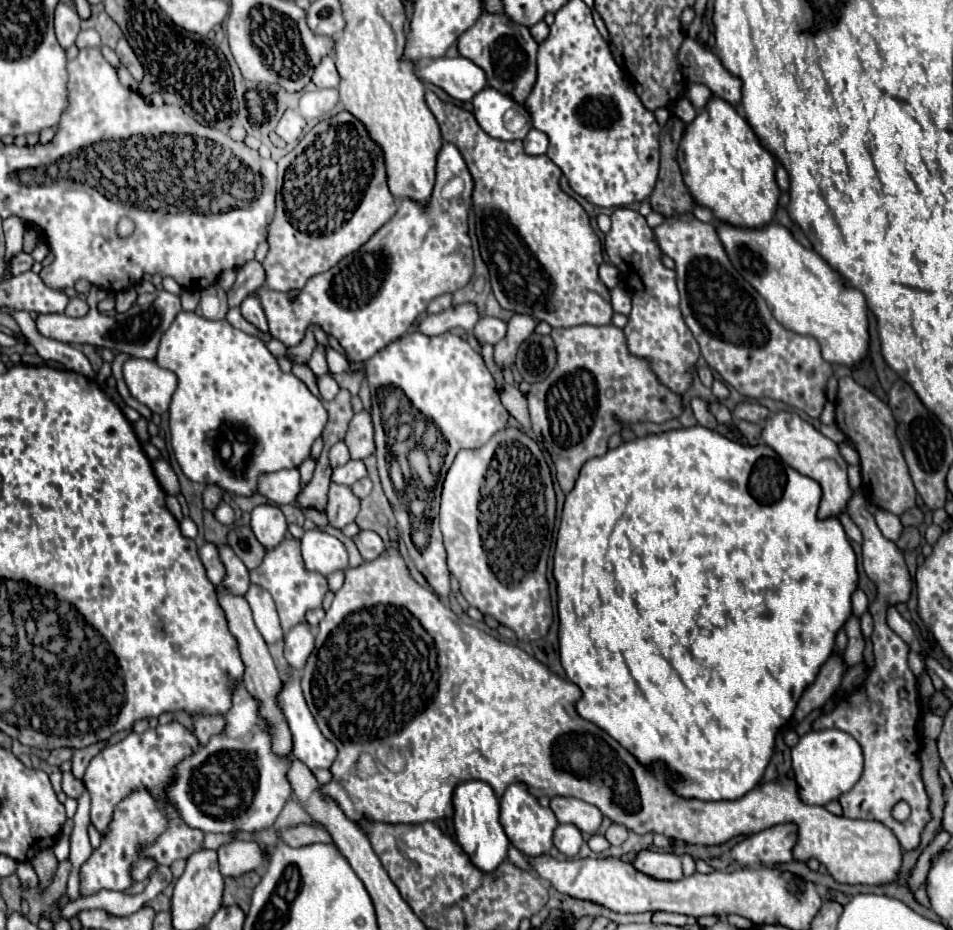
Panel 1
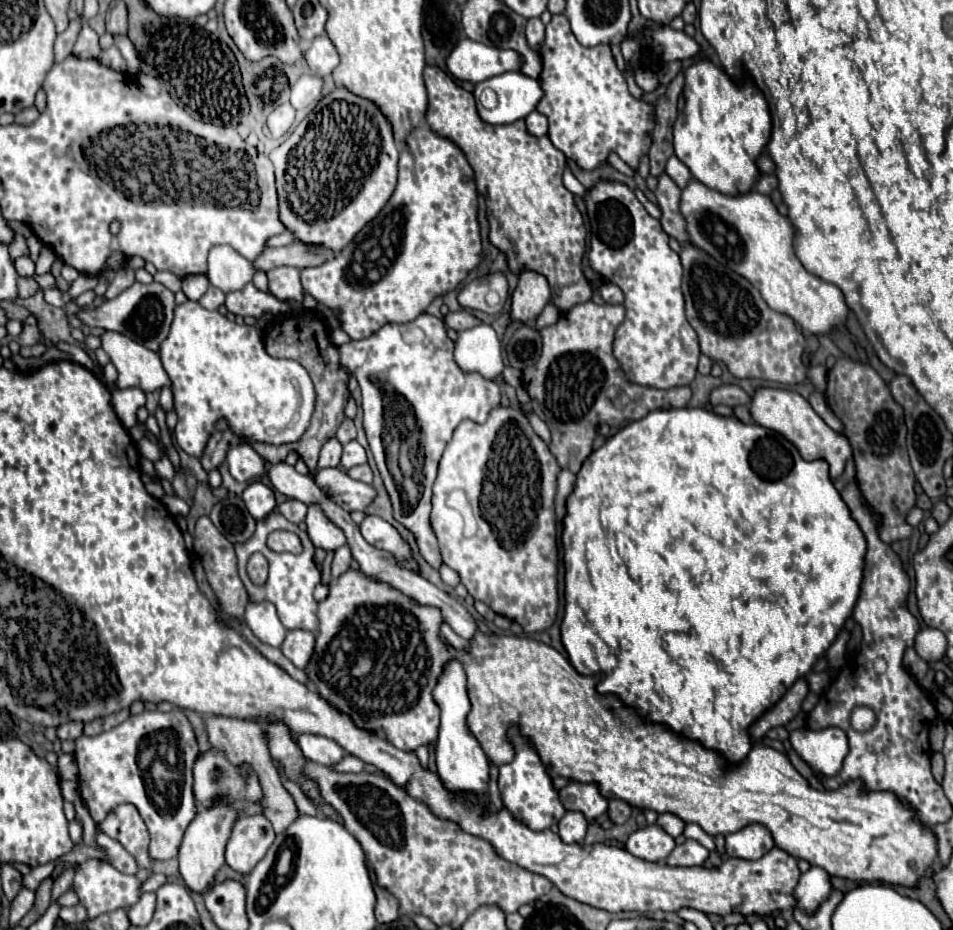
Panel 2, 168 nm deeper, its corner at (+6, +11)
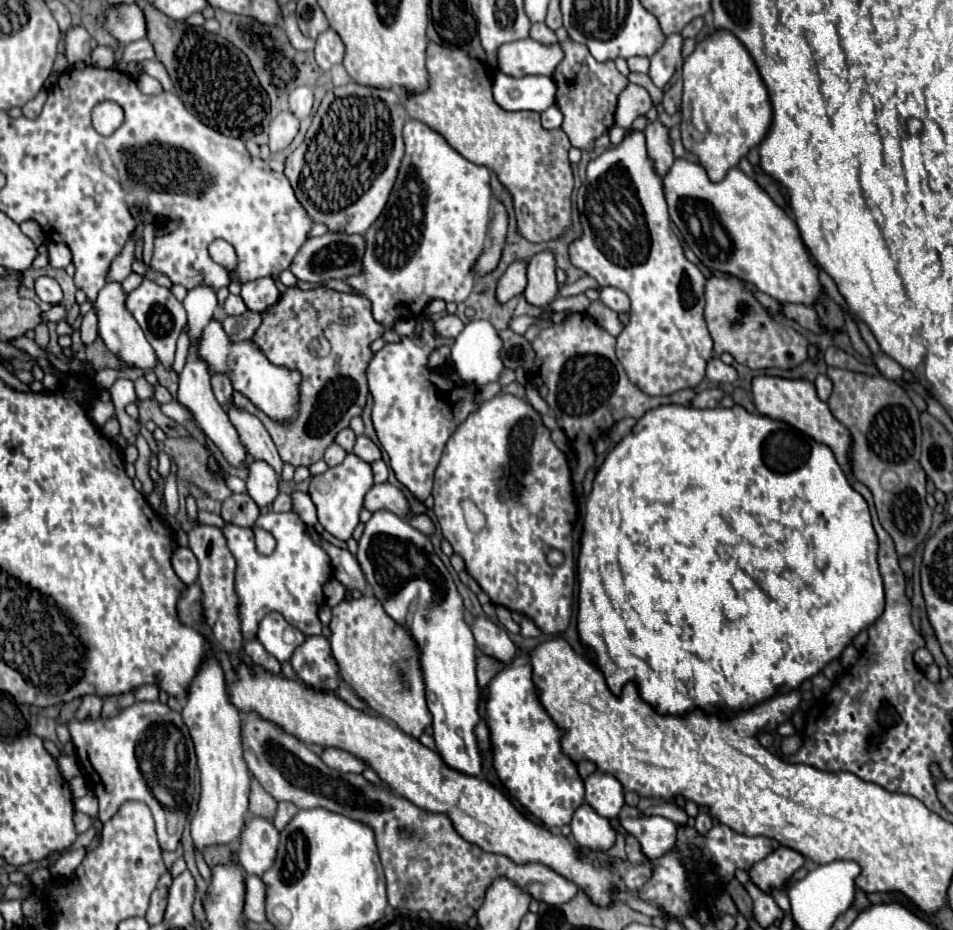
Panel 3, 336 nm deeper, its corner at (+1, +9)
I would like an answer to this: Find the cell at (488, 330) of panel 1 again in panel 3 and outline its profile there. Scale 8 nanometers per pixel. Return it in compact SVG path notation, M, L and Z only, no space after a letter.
M445 315L433 323L435 337L447 339L447 341L455 339L461 333L461 329L463 329L463 321L457 315Z

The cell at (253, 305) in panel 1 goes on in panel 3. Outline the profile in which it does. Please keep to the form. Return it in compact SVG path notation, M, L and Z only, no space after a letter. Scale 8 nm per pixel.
M229 295L223 303L223 311L227 315L241 315L245 313L245 305L243 305L243 299L239 295Z

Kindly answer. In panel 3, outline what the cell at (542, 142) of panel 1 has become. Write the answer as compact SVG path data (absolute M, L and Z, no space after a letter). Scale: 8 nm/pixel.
M551 105L549 109L545 109L541 113L541 123L543 123L545 129L557 129L563 123L563 113L559 111L557 105Z

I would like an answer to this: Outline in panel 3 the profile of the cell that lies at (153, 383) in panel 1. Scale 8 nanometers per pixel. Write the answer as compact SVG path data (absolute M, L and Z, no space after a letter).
M107 283L97 297L97 317L99 317L99 333L107 345L107 349L117 355L125 365L135 365L137 369L153 369L155 367L155 351L143 335L143 329L127 309L127 291L121 283Z

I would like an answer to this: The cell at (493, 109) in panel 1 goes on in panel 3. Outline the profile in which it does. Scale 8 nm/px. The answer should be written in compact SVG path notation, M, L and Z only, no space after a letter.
M495 73L493 95L507 111L545 111L555 103L557 85L551 77L507 77Z

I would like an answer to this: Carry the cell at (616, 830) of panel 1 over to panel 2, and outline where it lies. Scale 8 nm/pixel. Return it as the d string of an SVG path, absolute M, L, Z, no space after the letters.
M612 799L612 801L608 803L608 817L610 817L610 821L612 821L614 825L624 825L624 823L628 821L630 813L632 813L630 805L624 803L624 801L620 801L620 799Z

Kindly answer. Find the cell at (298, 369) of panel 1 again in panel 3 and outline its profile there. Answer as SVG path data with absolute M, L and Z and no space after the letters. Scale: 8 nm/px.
M289 287L279 295L279 301L261 315L263 323L253 335L253 343L273 365L301 373L297 417L289 423L273 421L239 391L233 391L233 399L235 405L255 413L263 421L283 463L309 467L323 459L323 453L333 443L335 435L349 427L349 421L355 415L363 413L369 395L365 371L375 355L371 343L385 333L385 327L373 319L369 299L327 287L315 287L311 291Z

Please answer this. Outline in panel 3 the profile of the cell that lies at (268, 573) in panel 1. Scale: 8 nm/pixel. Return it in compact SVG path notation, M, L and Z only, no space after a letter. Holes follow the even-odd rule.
M293 511L263 513L257 517L253 527L239 527L239 525L231 525L231 523L227 523L223 527L227 547L237 561L235 593L239 597L239 619L241 619L243 639L253 641L257 637L259 621L271 611L279 611L291 625L301 629L307 637L319 635L323 625L321 625L317 613L325 601L323 585L325 585L325 581L331 579L331 573L333 573L329 555L307 535L305 523ZM253 527L271 531L271 535L275 537L277 547L271 555L257 553Z

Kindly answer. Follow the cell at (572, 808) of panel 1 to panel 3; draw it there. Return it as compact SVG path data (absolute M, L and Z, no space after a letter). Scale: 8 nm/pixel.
M591 773L585 779L585 803L599 815L613 819L625 805L623 785L609 773Z

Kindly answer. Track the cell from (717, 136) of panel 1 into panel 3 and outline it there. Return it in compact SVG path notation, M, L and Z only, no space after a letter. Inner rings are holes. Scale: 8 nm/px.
M717 29L709 33L701 43L697 43L695 51L685 57L681 113L685 117L681 121L683 145L687 151L697 155L711 181L721 181L725 173L767 135L771 125L771 103L767 89L751 55L731 31ZM689 123L705 133L705 139L695 141L687 131Z

